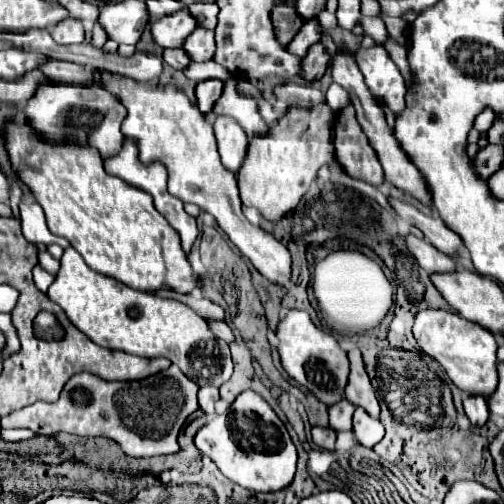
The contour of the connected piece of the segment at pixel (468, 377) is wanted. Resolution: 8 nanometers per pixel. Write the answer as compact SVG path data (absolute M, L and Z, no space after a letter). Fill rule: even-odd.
M421 309L415 315L413 337L417 339L419 347L435 357L447 371L449 379L467 393L481 393L489 395L497 387L497 343L489 329L465 321L461 315L443 311L443 309Z

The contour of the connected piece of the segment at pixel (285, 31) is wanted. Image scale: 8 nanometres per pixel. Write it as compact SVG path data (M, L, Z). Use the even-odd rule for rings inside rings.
M281 1L275 5L273 9L273 25L277 29L277 39L281 39L283 45L289 45L291 39L297 35L297 31L301 29L303 21L297 13L297 7L295 7L295 1Z

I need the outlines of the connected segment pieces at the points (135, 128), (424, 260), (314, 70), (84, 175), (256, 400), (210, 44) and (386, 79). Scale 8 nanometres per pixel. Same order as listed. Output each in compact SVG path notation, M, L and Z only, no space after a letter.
M105 69L95 71L101 87L109 89L109 93L113 93L127 109L121 133L137 143L139 159L143 163L157 161L165 165L169 175L169 193L173 193L173 197L179 197L183 203L195 203L201 211L213 215L217 225L229 235L229 239L265 279L275 285L287 285L291 279L289 249L271 233L251 225L241 213L237 181L235 175L221 165L213 125L207 123L197 105L189 103L189 97L183 93L183 89L177 85L147 85Z
M407 235L405 241L407 241L409 251L415 255L417 263L425 271L429 271L429 273L451 273L457 269L457 263L451 257L447 257L445 253L441 253L439 249L435 249L427 241L417 239L415 235Z
M315 43L303 59L303 77L309 81L319 79L325 73L329 61L331 61L331 57L327 55L323 43Z
M13 123L5 127L5 139L11 167L43 207L49 229L65 237L93 271L145 293L169 289L189 295L201 287L201 275L187 261L179 233L155 209L151 195L105 173L97 149L49 145L33 129Z
M241 393L225 417L217 415L197 431L195 445L203 455L213 459L225 477L245 489L279 491L293 481L297 449L281 419L257 393Z
M197 27L185 41L183 49L193 57L193 61L209 61L215 55L215 33L203 27Z
M375 45L371 49L359 49L355 61L365 77L365 83L373 89L373 97L383 99L393 113L399 113L405 105L407 89L405 79L391 61L389 53L381 45Z

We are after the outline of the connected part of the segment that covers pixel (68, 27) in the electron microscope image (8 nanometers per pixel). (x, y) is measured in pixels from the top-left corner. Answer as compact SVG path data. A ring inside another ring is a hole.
M77 19L61 21L55 27L51 27L49 33L61 45L73 45L73 43L83 43L85 41L85 29Z

